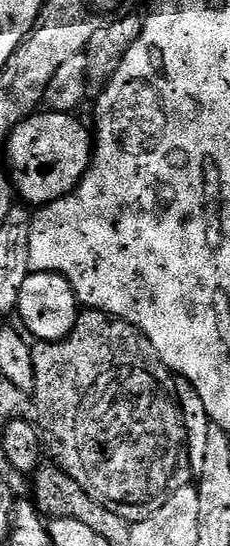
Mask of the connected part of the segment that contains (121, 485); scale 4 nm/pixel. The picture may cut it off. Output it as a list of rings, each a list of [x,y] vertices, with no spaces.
[[[85,309],[78,312],[75,327],[62,341],[37,341],[33,345],[33,362],[35,363],[35,383],[33,384],[31,400],[37,404],[35,421],[43,434],[43,445],[47,450],[48,456],[50,453],[54,457],[52,460],[55,465],[62,469],[63,472],[66,472],[75,484],[83,487],[83,491],[95,503],[107,507],[107,511],[115,511],[115,515],[119,515],[130,523],[141,521],[144,516],[139,515],[141,507],[137,507],[137,505],[143,505],[143,501],[153,499],[153,495],[157,495],[157,491],[167,483],[169,473],[177,473],[177,471],[173,471],[175,459],[163,455],[163,439],[165,439],[165,435],[169,435],[171,429],[175,433],[177,416],[181,413],[181,411],[175,411],[175,409],[181,409],[181,407],[175,407],[177,383],[174,374],[170,373],[169,368],[159,359],[155,347],[151,347],[149,340],[137,328],[123,319],[112,317],[109,313],[104,313],[98,309]]]

